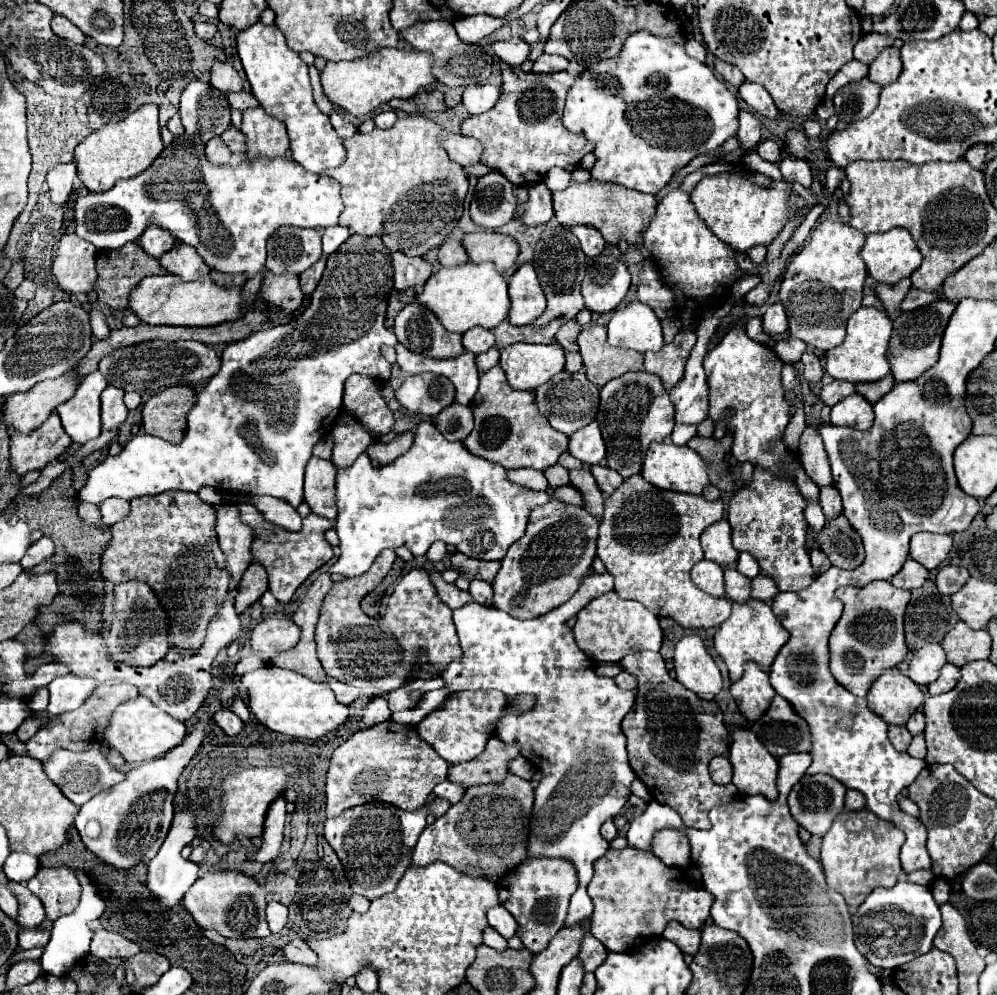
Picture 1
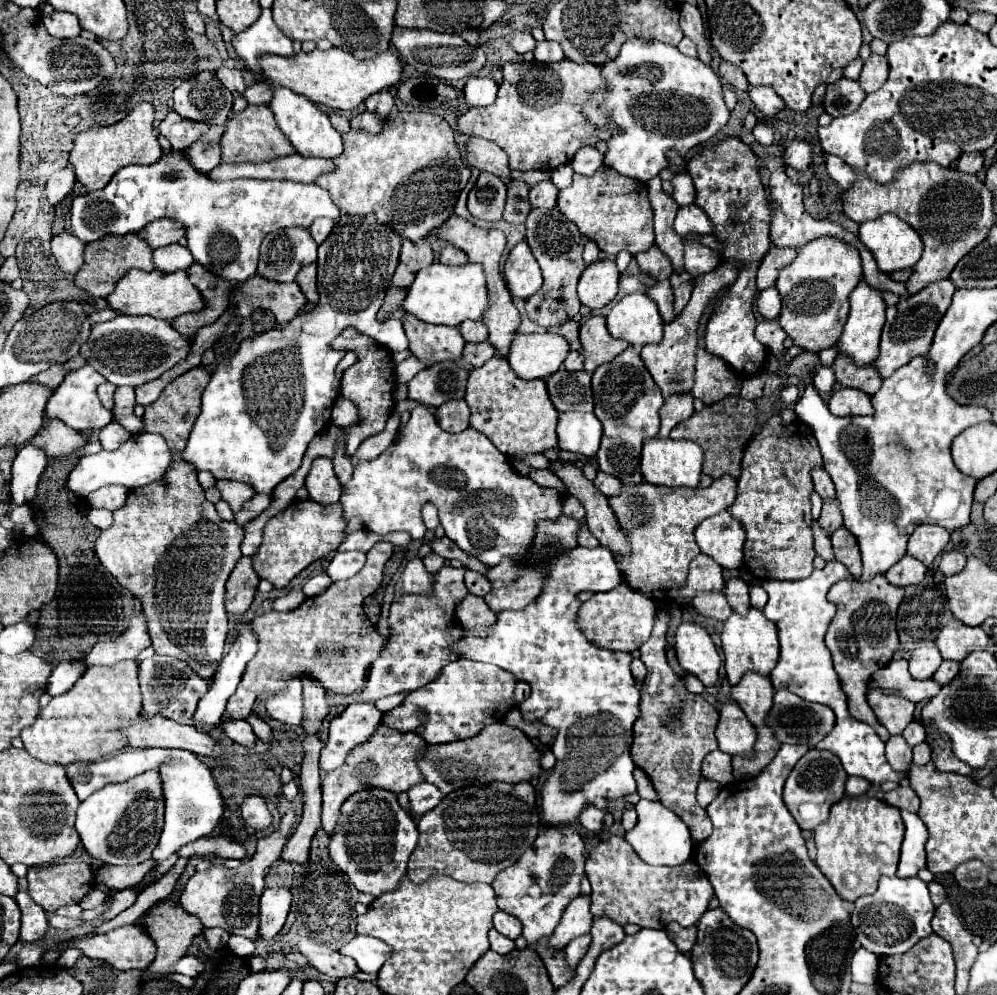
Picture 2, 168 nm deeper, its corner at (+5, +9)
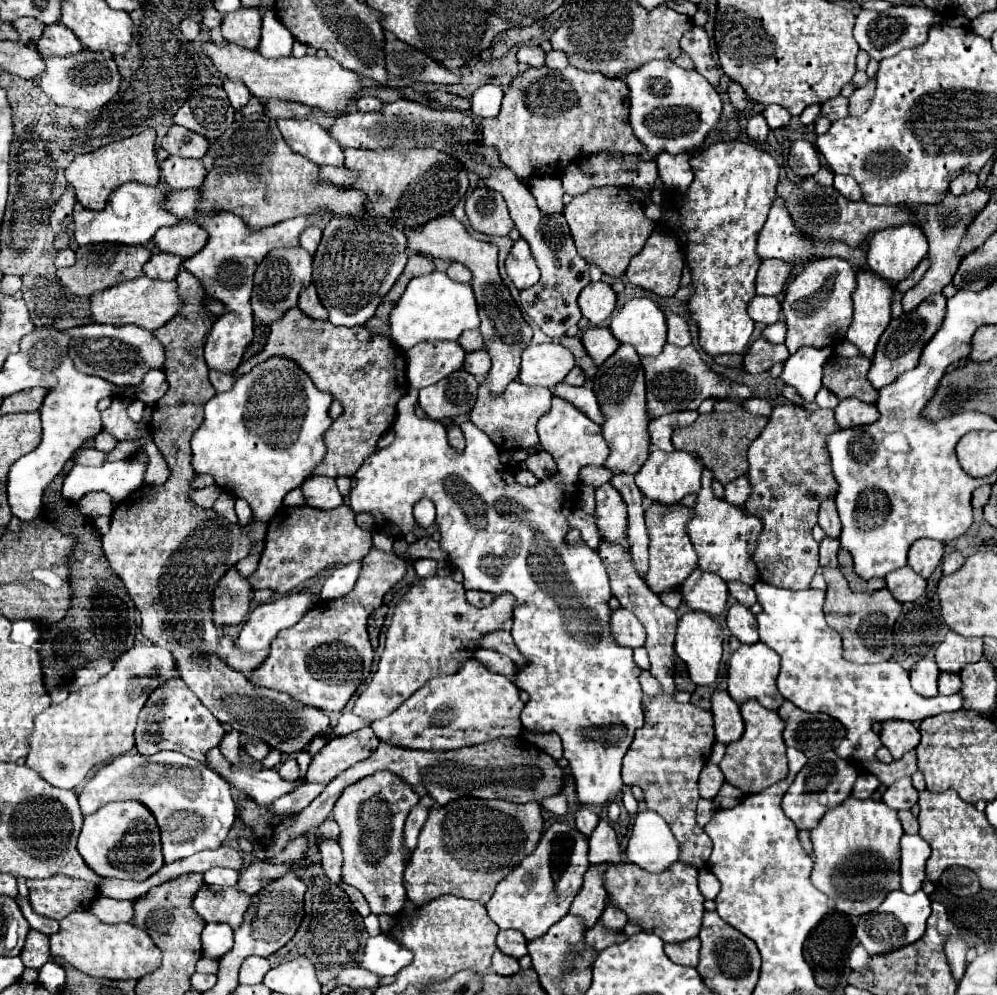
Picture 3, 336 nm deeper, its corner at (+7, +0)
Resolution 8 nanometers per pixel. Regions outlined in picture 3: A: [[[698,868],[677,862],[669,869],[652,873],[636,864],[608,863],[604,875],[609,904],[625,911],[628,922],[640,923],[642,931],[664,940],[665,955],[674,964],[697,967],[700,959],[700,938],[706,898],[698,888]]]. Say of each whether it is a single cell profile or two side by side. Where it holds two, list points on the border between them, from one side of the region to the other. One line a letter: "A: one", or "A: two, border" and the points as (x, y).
A: two, border (697, 937), (693, 936), (683, 941), (664, 943)

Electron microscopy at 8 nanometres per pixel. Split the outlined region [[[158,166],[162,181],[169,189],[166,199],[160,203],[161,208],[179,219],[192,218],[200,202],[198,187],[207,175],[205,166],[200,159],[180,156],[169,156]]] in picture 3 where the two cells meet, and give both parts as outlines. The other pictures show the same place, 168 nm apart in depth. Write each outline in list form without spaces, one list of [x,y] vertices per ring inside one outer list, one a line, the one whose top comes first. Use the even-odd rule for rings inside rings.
[[[169,156],[158,163],[160,176],[168,189],[184,191],[198,189],[205,181],[207,171],[200,159]]]
[[[170,189],[166,199],[161,201],[160,206],[176,218],[190,219],[196,213],[195,207],[198,202],[200,202],[198,189],[184,191]]]

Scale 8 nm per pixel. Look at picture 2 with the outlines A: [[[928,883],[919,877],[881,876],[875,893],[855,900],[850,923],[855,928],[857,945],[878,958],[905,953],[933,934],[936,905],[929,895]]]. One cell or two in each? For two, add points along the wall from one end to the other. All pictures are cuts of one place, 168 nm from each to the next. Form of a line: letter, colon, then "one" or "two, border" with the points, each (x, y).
A: one

